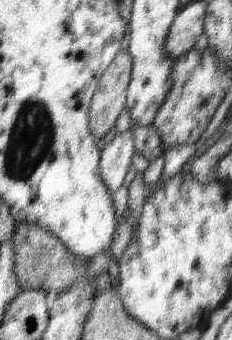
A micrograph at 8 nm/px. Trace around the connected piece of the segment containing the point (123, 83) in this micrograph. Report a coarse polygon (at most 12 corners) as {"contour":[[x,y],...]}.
{"contour":[[120,50],[92,95],[89,129],[98,144],[123,107],[132,59]]}

